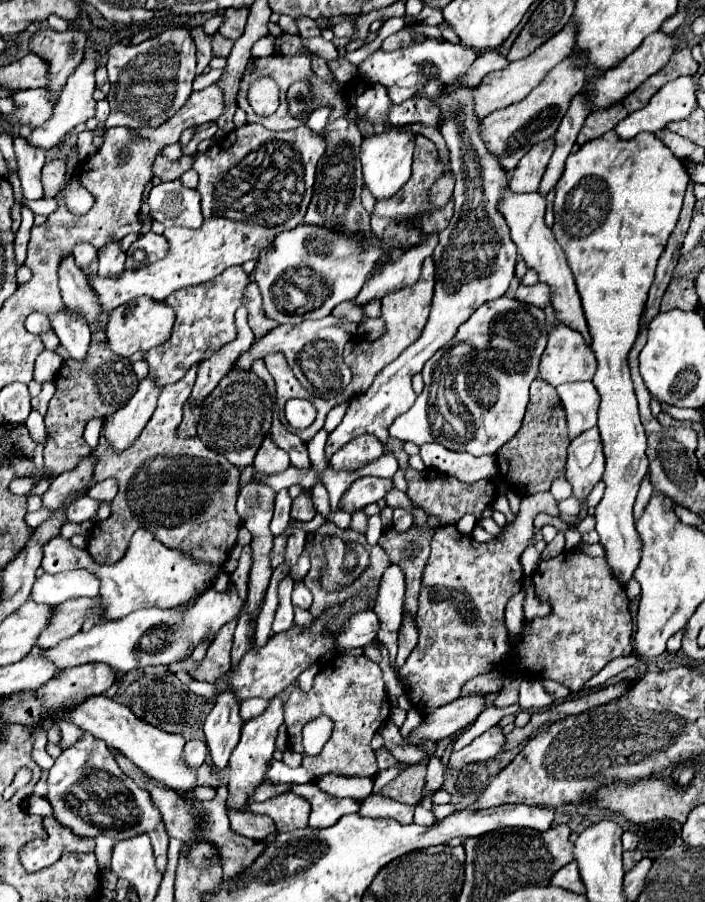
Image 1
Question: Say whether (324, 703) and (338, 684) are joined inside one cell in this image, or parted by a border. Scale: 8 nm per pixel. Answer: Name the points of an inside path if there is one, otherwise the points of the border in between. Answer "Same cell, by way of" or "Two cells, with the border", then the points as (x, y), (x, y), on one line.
Same cell, by way of (333, 694)

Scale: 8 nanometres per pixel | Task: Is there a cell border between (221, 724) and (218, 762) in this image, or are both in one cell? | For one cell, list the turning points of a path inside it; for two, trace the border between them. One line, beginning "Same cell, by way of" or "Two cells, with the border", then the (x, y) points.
Same cell, by way of (215, 743)

